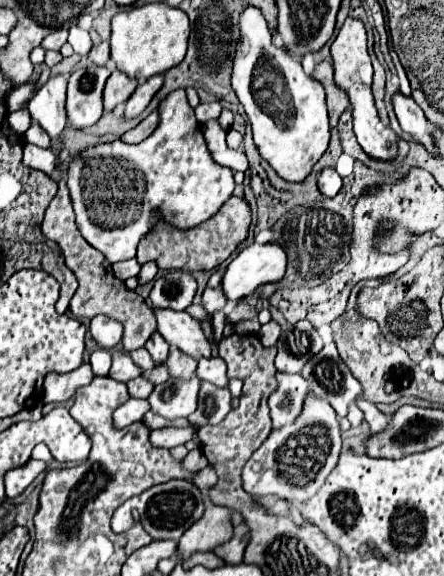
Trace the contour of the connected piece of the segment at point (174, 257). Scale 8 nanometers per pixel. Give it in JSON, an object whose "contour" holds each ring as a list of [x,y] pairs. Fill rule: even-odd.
{"contour":[[[229,197],[227,203],[221,207],[219,215],[203,223],[201,227],[189,229],[189,231],[177,231],[165,223],[159,223],[153,233],[149,233],[137,249],[137,261],[139,265],[147,261],[155,261],[161,271],[211,271],[217,265],[221,265],[235,249],[237,245],[247,237],[247,229],[251,223],[251,211],[245,199]]]}

